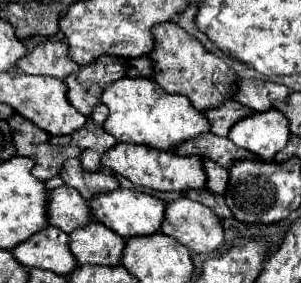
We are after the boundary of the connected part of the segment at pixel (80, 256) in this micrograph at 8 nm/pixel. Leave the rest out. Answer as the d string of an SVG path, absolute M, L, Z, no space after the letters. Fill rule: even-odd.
M89 222L83 230L73 230L69 240L69 250L79 264L117 266L125 246L125 240L119 234L99 222Z

